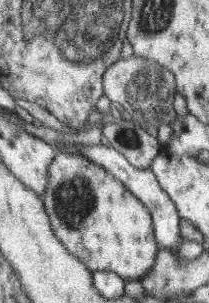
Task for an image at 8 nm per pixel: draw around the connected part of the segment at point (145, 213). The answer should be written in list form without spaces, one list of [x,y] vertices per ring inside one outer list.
[[[61,148],[48,168],[48,188],[41,197],[63,246],[92,271],[112,272],[128,283],[140,281],[155,266],[160,247],[156,243],[151,211],[118,178],[96,162]]]

